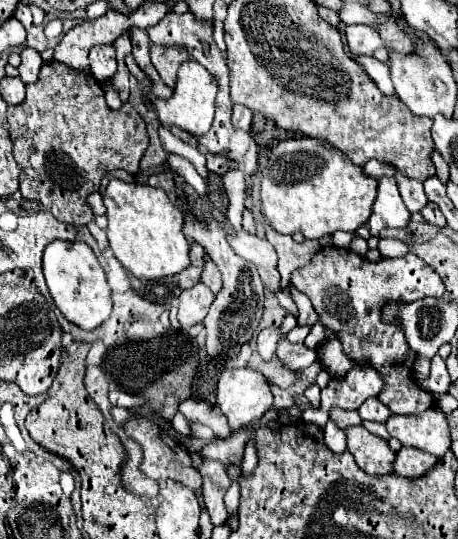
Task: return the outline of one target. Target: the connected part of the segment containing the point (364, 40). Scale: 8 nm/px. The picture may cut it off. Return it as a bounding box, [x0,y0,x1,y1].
[346,25,384,55]

